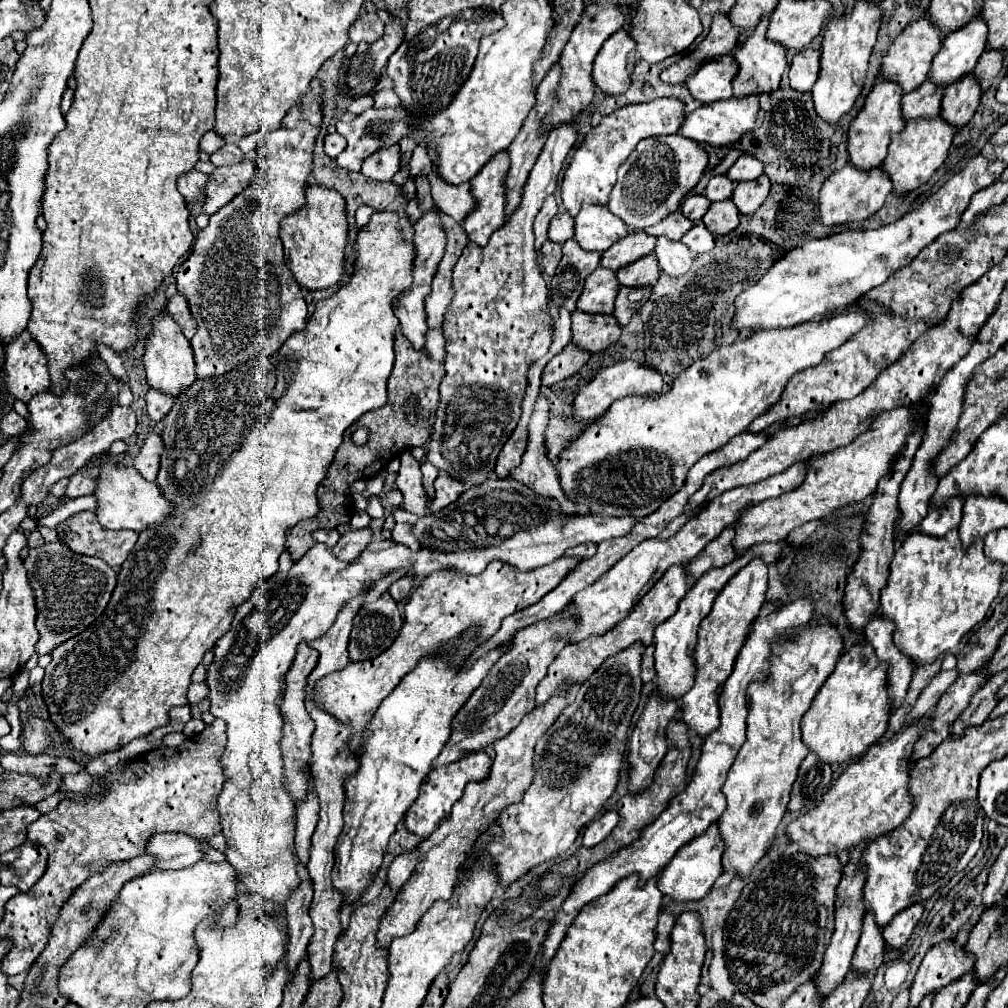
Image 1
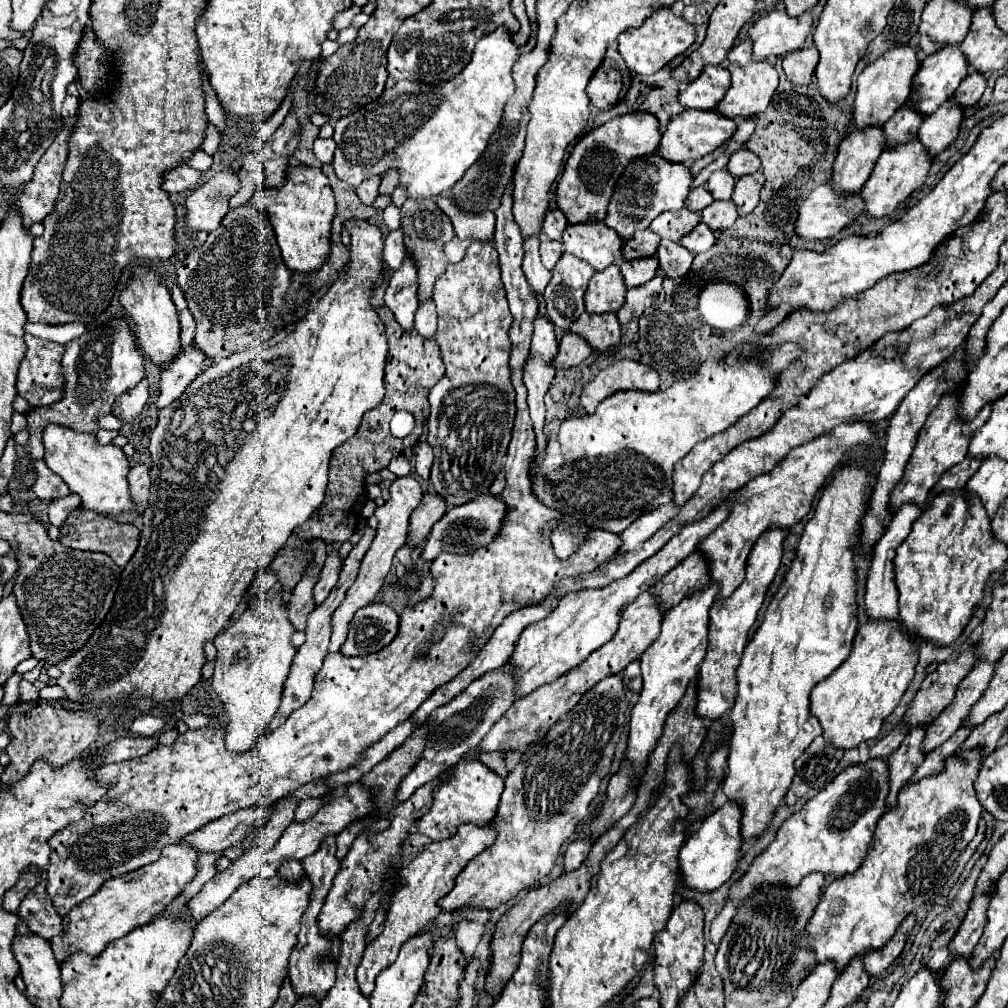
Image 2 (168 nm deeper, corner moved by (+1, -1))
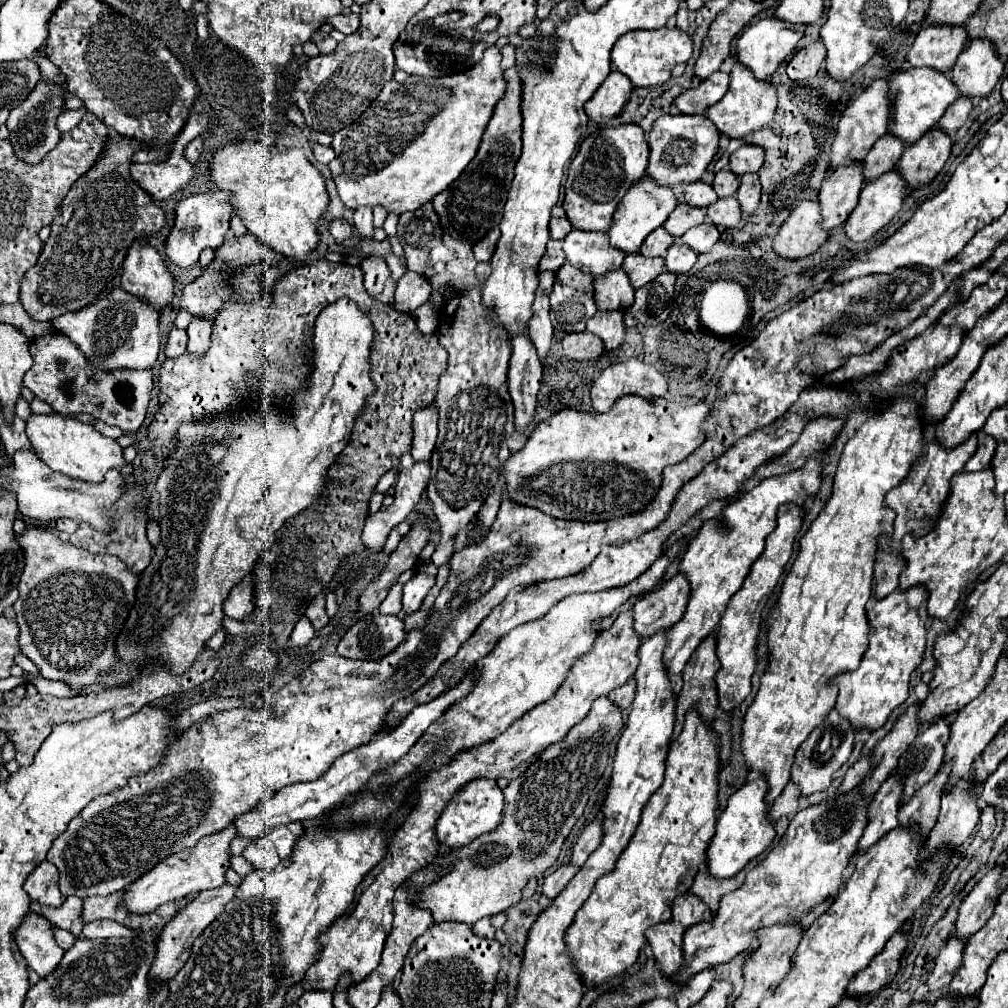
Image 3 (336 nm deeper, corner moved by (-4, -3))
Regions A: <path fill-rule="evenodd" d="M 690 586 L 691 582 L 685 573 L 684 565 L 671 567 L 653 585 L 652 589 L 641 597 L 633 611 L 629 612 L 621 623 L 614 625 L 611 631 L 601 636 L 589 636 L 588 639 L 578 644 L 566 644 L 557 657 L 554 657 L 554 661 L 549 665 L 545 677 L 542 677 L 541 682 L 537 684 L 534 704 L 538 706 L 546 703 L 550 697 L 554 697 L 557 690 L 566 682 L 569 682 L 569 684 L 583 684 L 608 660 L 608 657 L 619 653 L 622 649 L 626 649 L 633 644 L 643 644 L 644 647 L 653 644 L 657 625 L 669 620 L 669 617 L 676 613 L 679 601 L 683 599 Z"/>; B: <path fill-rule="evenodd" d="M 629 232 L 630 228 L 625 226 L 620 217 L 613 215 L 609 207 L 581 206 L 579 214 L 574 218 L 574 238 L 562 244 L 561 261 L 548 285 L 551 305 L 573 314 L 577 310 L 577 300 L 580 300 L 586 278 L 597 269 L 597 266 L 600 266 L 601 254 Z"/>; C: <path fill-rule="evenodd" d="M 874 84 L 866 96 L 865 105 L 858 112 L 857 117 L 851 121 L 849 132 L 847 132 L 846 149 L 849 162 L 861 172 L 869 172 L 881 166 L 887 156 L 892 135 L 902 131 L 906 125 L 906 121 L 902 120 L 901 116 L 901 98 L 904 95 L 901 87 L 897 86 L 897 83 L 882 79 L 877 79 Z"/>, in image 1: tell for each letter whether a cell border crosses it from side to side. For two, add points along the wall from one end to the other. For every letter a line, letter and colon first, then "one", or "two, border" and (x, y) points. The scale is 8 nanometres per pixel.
A: one
B: two, border (574, 238), (583, 248), (600, 254)
C: one

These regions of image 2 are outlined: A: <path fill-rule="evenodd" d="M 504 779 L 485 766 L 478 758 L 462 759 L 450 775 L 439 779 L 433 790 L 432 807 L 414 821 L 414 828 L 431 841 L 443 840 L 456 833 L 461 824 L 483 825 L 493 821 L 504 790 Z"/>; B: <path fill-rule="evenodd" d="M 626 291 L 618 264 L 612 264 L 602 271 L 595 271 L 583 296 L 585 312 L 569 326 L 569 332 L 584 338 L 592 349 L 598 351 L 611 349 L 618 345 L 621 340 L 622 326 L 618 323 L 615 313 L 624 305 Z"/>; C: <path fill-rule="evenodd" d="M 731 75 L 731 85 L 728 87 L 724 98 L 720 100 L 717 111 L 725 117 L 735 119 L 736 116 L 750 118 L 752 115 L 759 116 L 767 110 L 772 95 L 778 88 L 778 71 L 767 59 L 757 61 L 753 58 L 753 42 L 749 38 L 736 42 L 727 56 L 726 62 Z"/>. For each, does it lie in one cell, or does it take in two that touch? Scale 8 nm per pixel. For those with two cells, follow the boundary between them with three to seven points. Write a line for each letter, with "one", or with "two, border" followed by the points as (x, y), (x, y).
A: one
B: two, border (585, 311), (591, 313), (614, 313)
C: one

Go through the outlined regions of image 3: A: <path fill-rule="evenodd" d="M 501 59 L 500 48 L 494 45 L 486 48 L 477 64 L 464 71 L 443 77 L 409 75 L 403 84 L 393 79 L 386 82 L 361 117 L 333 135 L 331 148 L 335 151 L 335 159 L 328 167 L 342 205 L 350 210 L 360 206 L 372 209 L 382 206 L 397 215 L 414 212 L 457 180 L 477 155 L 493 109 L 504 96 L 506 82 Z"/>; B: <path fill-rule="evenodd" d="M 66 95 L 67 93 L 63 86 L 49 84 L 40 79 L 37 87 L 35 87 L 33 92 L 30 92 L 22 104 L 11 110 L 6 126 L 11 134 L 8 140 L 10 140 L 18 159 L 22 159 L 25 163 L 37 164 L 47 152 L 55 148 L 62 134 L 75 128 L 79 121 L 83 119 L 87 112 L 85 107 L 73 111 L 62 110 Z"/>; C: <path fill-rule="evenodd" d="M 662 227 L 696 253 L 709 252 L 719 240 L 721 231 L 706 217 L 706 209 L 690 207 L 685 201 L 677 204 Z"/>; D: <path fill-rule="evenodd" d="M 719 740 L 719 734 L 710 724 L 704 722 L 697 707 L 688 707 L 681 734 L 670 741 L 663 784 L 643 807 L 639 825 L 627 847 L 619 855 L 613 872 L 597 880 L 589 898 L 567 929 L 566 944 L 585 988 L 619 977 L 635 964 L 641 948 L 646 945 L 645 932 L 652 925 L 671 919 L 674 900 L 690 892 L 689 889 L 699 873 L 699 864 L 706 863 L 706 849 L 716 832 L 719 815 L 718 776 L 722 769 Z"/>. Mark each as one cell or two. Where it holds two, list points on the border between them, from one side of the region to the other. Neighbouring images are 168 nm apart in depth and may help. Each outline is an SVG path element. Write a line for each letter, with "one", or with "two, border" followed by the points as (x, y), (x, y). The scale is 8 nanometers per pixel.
A: one
B: two, border (64, 111), (57, 117), (55, 122), (56, 129), (61, 134)
C: two, border (706, 217), (686, 231), (680, 238)
D: one

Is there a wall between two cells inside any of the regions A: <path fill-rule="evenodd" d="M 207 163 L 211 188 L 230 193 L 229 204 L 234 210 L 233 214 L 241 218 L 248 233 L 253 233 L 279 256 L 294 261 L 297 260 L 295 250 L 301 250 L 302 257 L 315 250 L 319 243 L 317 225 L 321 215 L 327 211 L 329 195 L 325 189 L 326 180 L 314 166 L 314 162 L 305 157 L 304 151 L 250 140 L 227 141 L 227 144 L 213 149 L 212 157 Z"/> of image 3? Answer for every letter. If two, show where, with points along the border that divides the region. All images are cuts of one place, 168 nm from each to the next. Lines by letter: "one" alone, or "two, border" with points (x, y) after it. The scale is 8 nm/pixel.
A: one

